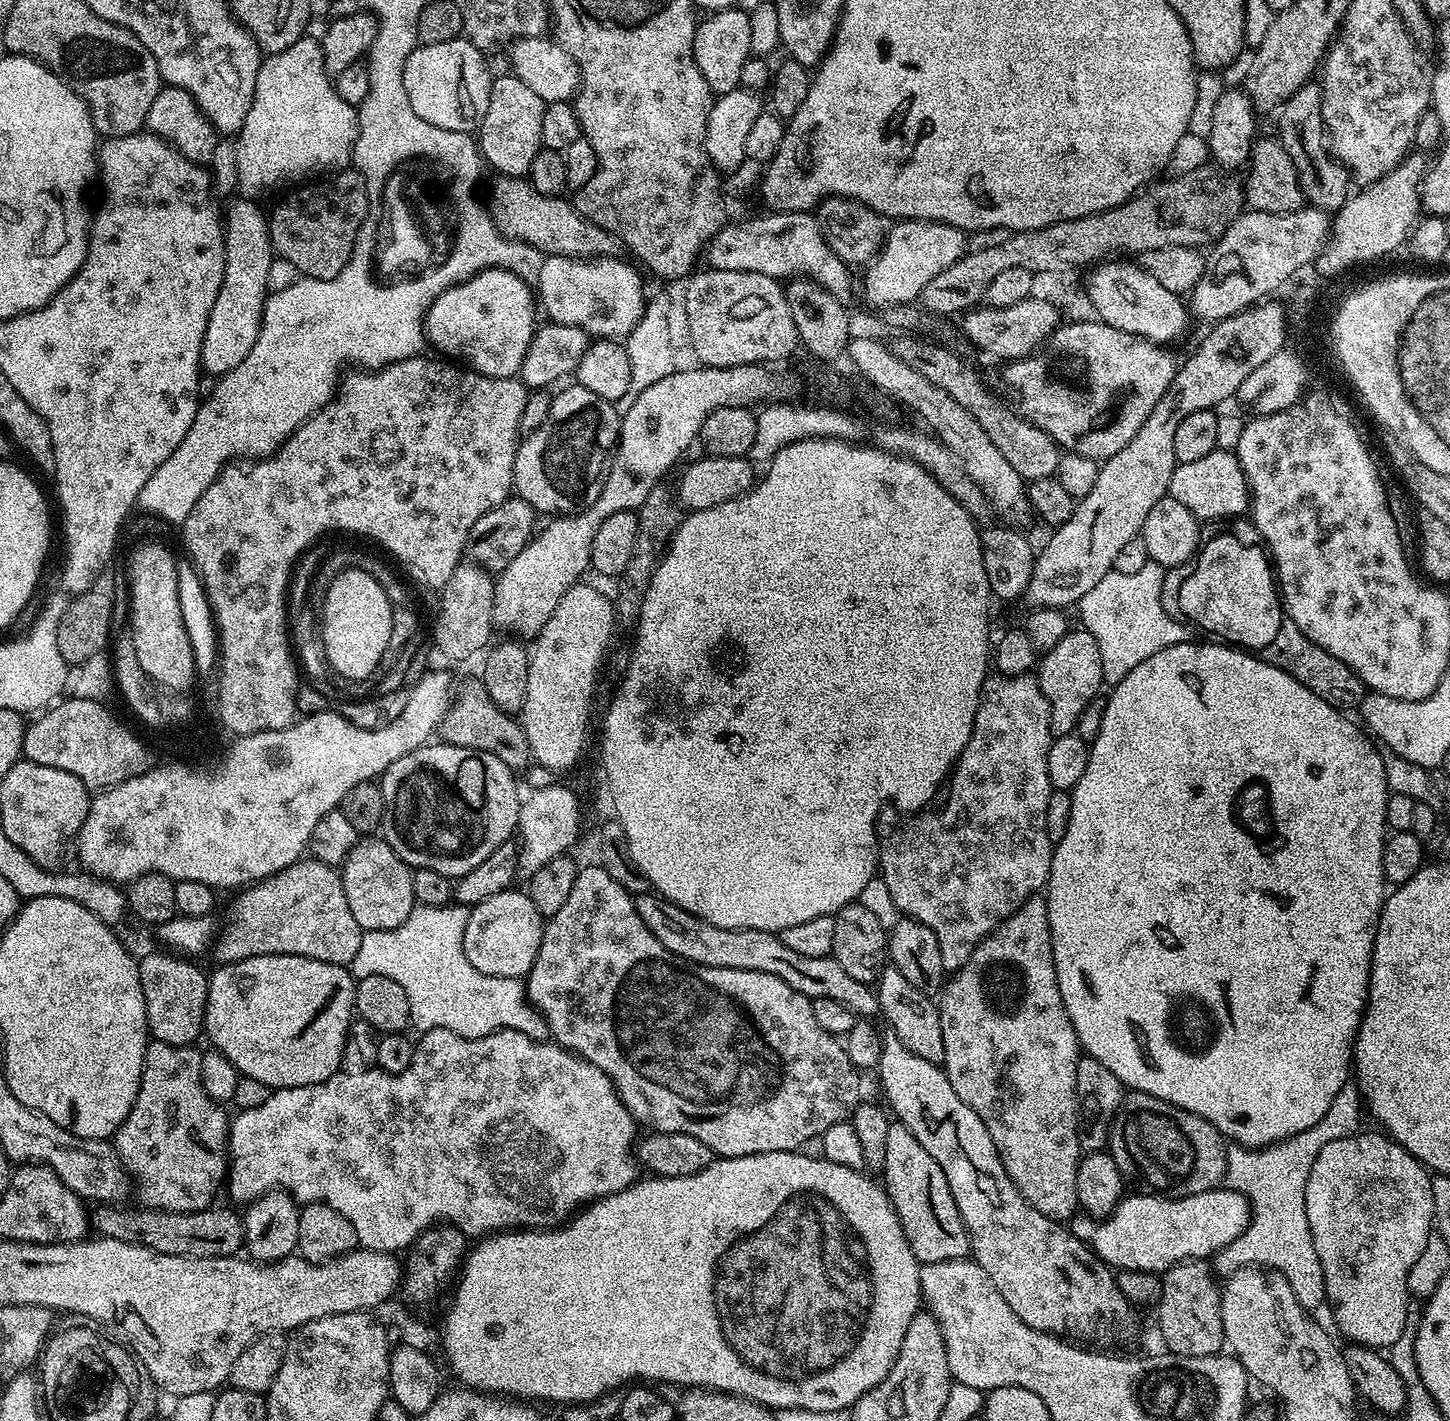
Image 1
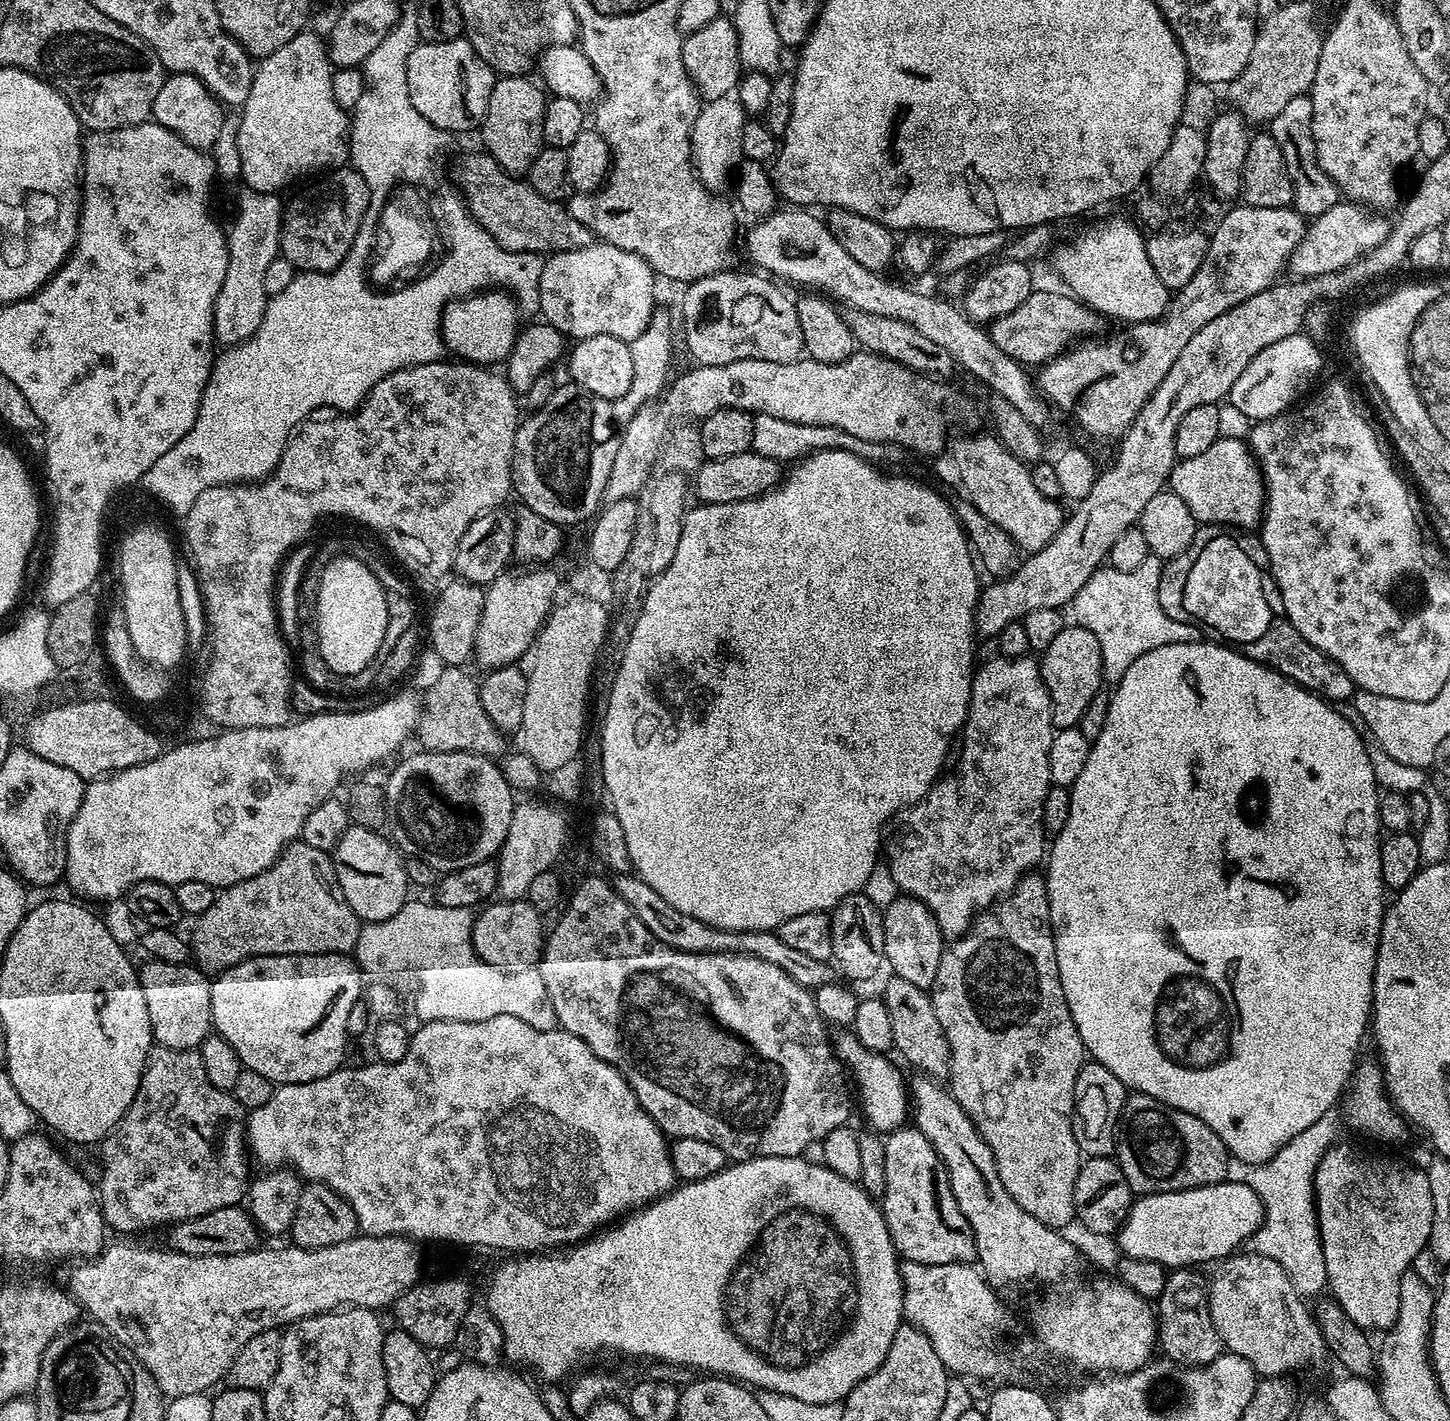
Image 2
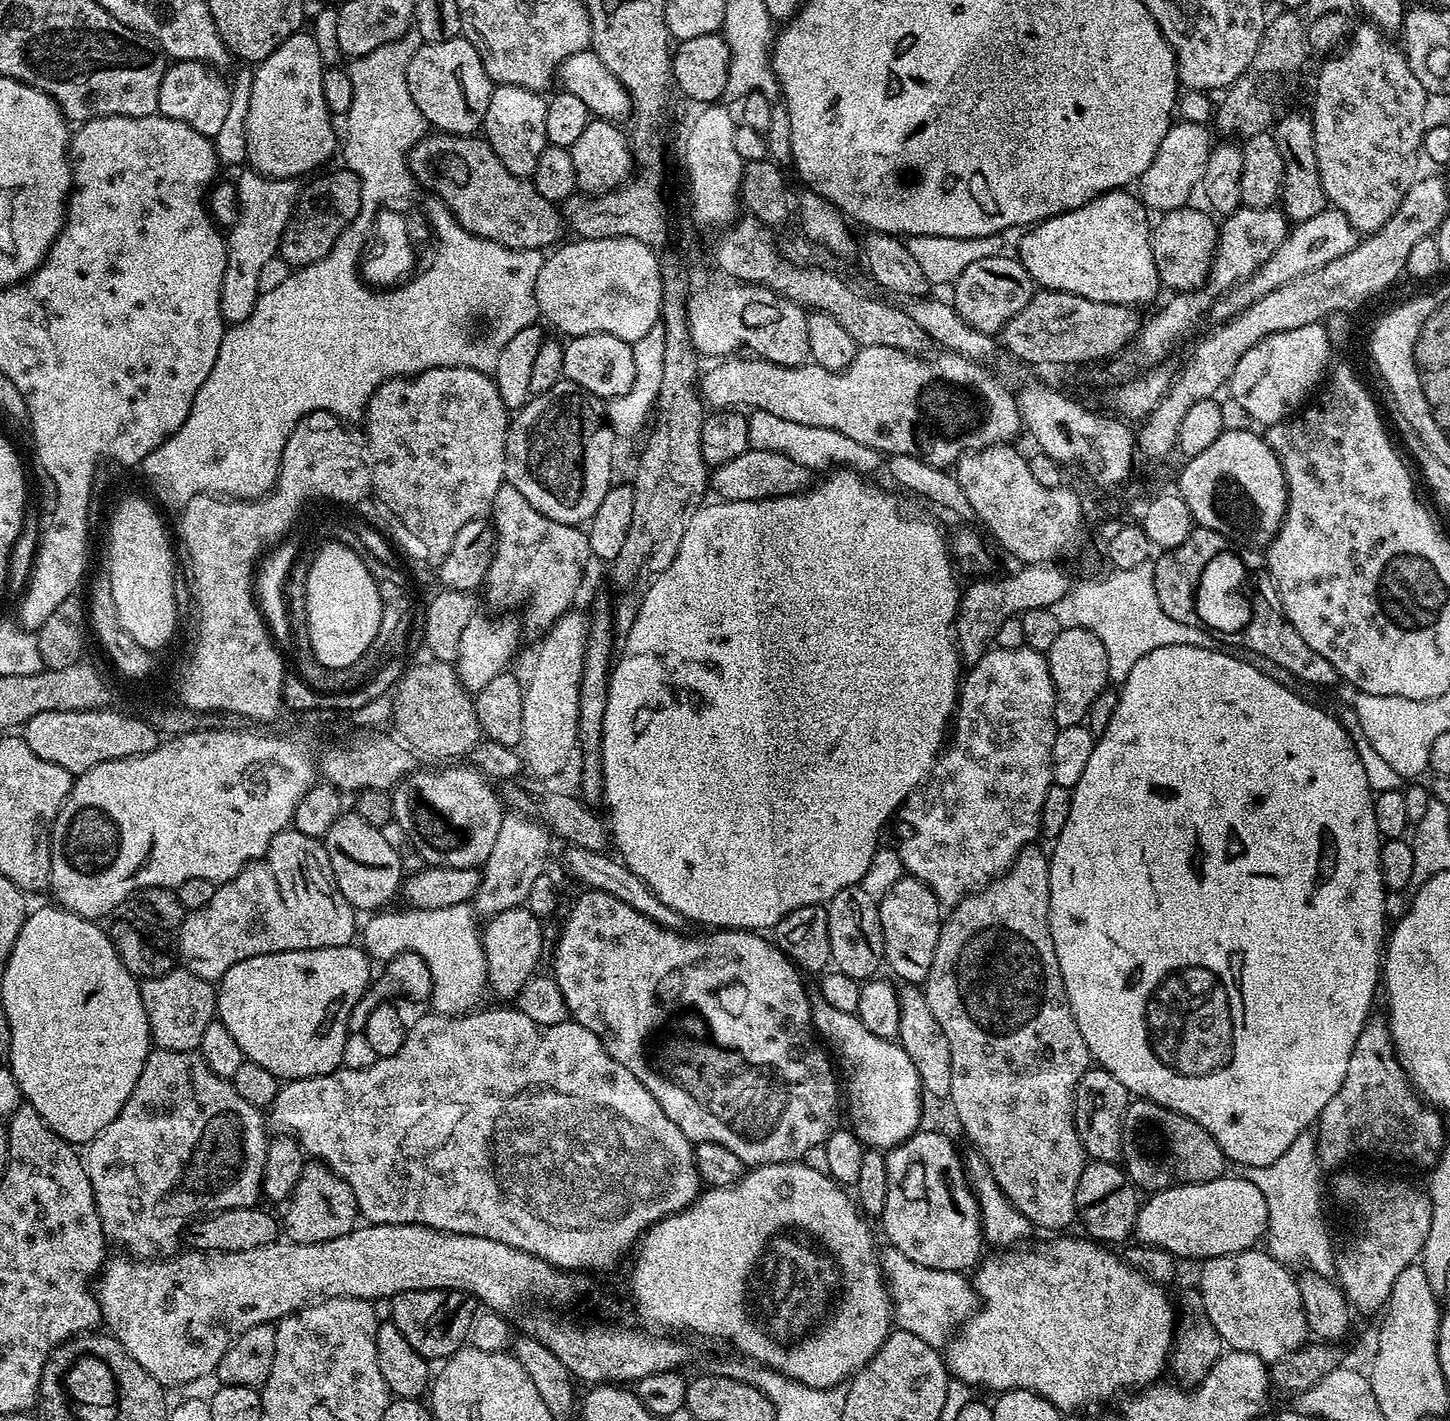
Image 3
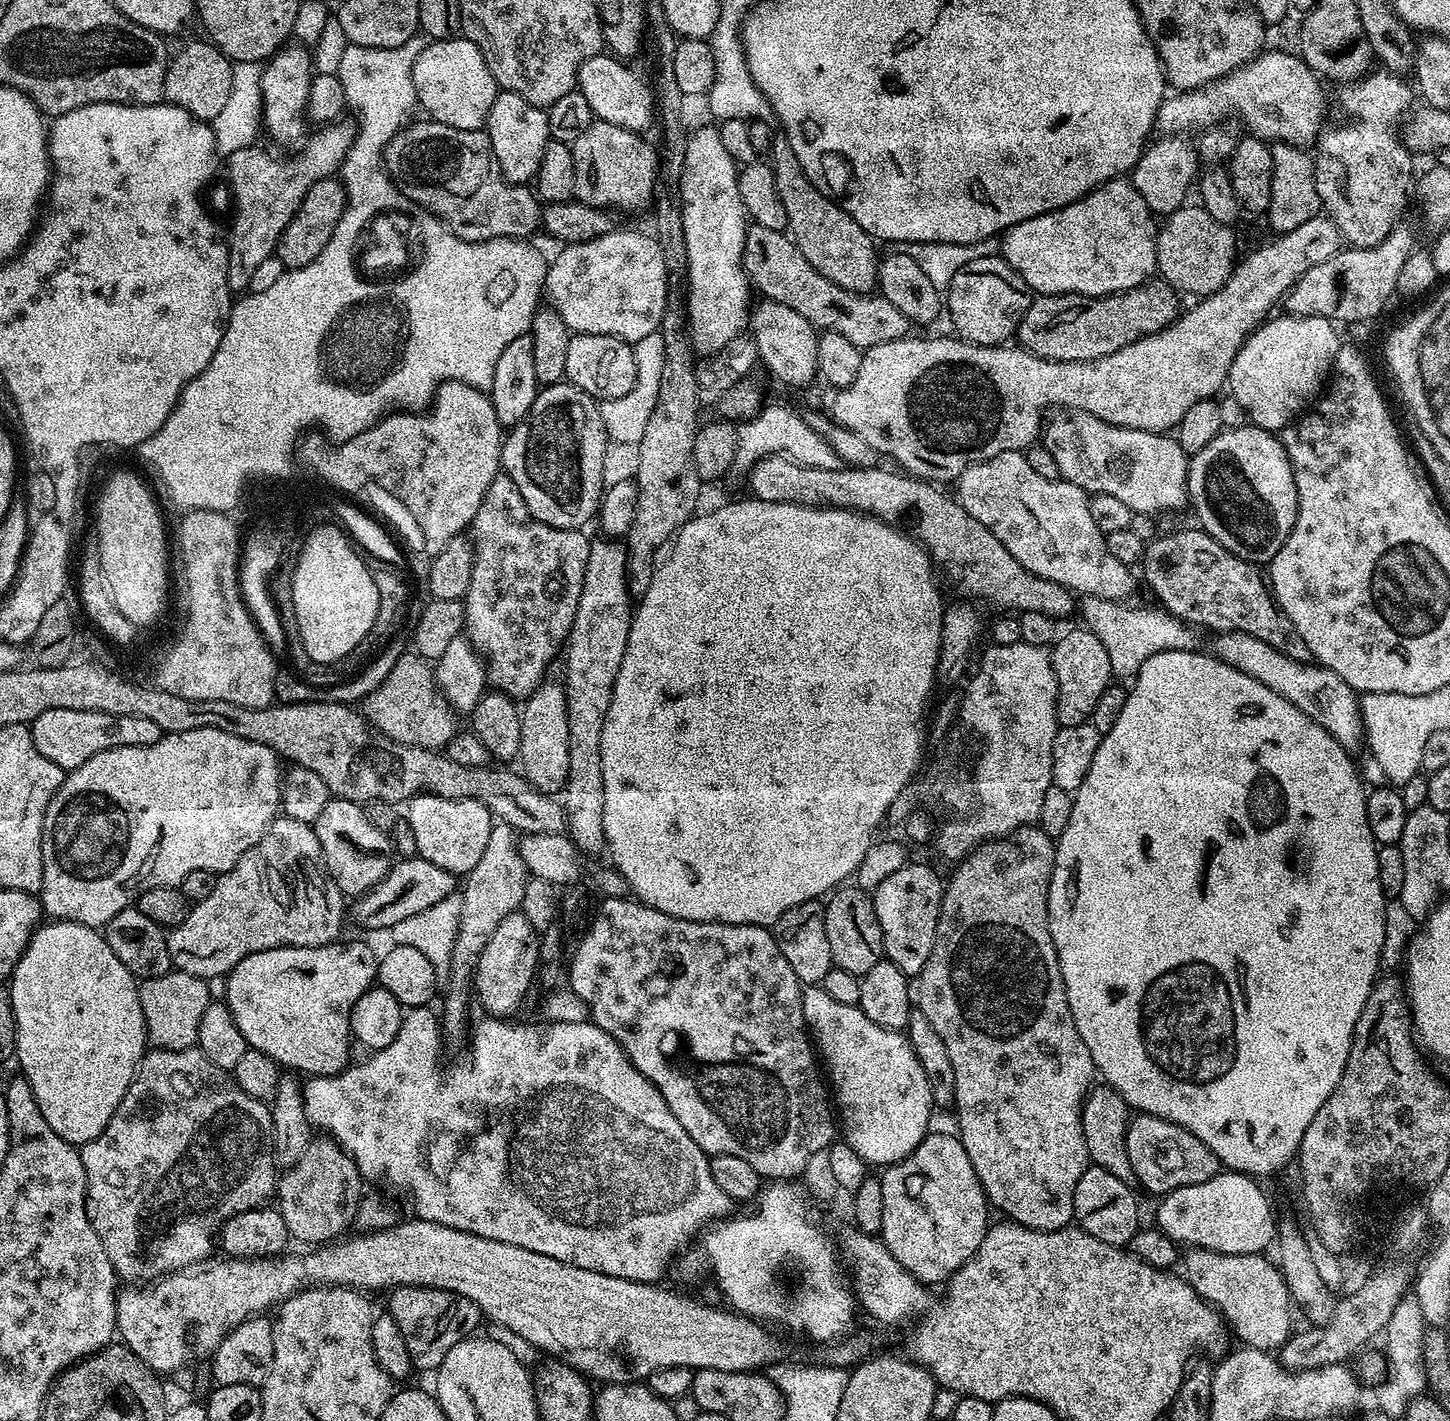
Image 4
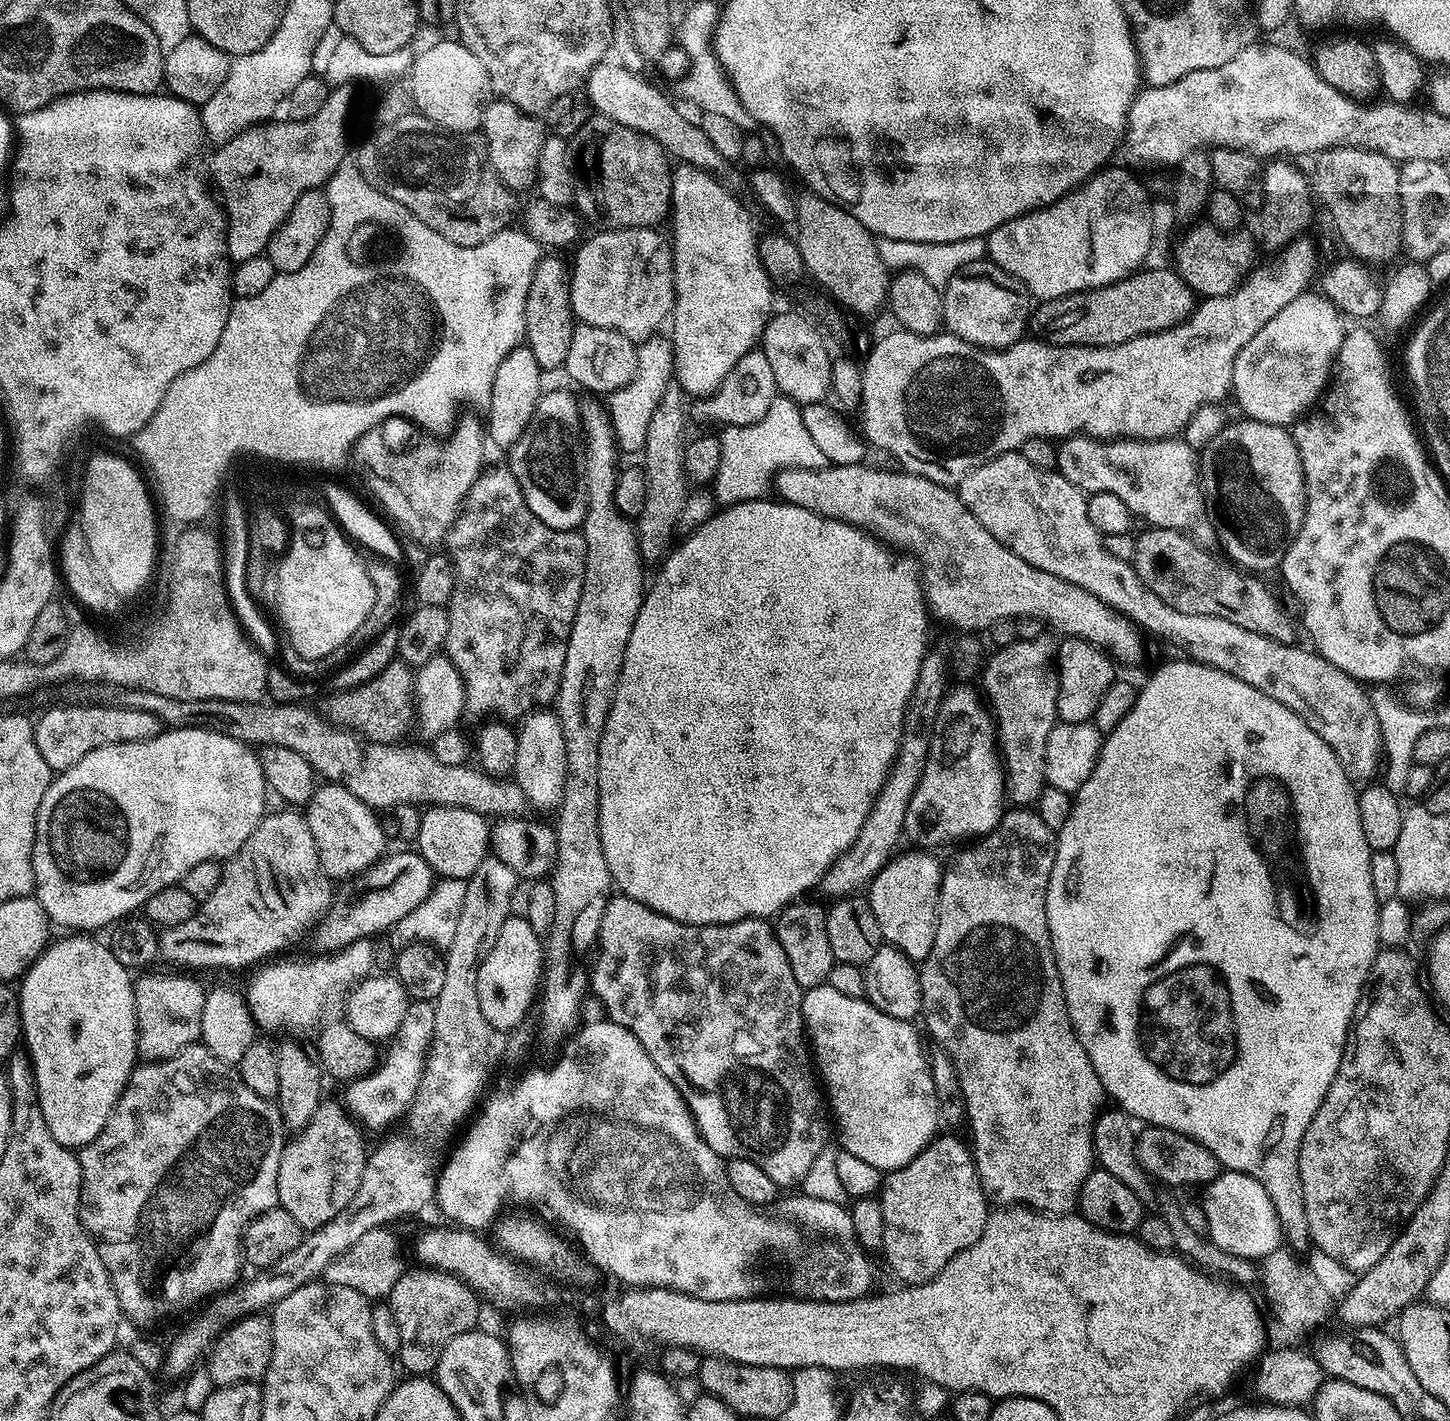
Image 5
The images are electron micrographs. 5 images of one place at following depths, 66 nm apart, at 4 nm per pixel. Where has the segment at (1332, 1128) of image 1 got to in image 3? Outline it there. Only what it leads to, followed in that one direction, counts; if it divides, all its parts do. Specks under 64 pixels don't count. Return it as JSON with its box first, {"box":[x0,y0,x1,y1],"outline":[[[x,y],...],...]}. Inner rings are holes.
{"box":[1243,1131,1334,1277],"outline":[[[1311,1131],[1298,1134],[1282,1158],[1270,1162],[1270,1166],[1243,1166],[1245,1179],[1254,1182],[1266,1198],[1268,1230],[1266,1251],[1285,1266],[1300,1263],[1320,1276],[1331,1277],[1323,1266],[1326,1256],[1333,1255],[1334,1244],[1328,1237],[1328,1224],[1324,1221],[1324,1204],[1320,1201],[1320,1172],[1322,1165],[1316,1156],[1316,1138]]]}

